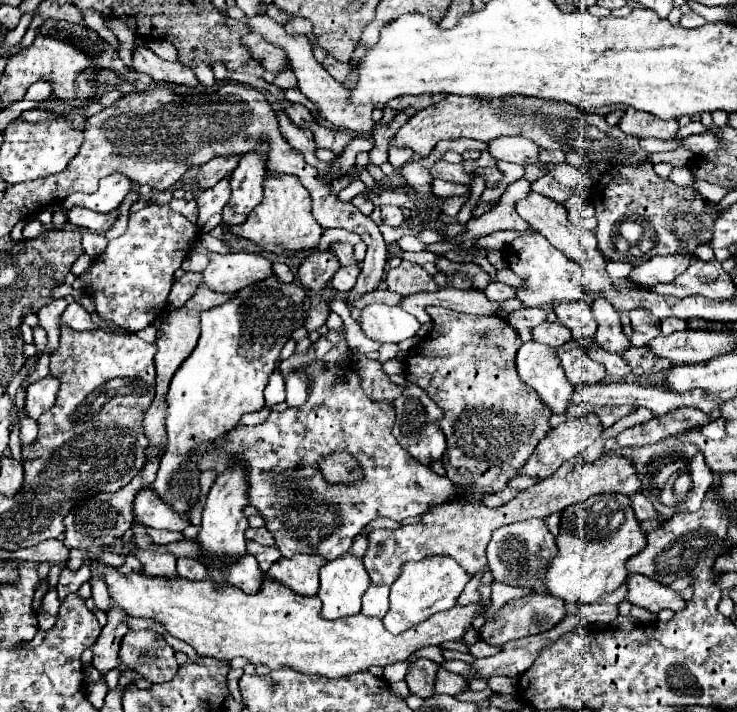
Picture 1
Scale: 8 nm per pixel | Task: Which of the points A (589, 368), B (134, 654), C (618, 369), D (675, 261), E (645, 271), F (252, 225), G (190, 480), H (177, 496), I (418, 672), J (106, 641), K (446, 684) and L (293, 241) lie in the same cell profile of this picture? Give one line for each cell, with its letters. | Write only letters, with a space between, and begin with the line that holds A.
A
B
C
D E
F L
G H
I
J
K

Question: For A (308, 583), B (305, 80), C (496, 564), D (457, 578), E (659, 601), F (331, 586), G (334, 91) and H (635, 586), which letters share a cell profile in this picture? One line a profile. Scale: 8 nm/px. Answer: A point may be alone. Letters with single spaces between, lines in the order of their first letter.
A
B G
C
D
E H
F

